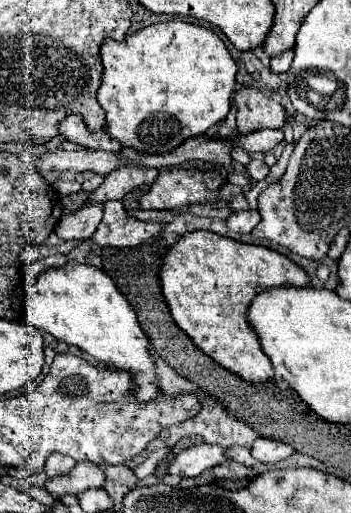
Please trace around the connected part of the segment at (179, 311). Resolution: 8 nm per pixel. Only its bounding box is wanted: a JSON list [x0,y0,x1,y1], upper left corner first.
[160,232,308,382]

